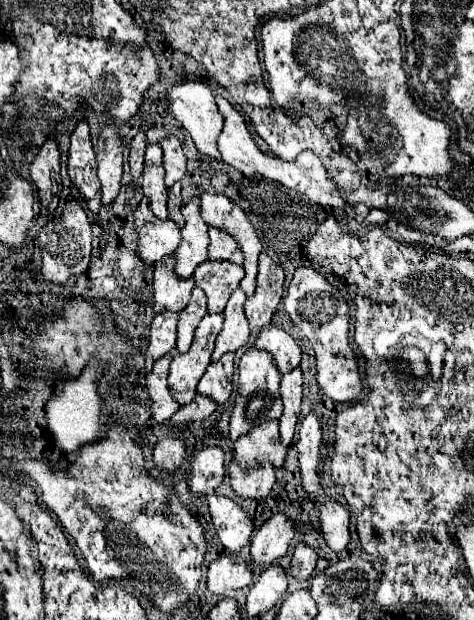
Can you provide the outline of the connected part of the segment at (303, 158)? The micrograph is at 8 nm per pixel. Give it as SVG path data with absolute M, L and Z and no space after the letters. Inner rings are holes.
M215 95L215 99L217 99L217 105L219 105L221 115L225 115L225 127L223 127L221 139L219 139L219 151L221 151L221 157L223 157L225 163L233 165L243 175L261 175L261 177L265 177L269 181L281 183L283 187L293 189L293 191L309 197L309 201L313 201L313 203L317 203L321 207L335 207L335 209L347 209L349 211L349 205L345 205L343 197L337 193L333 181L329 179L325 167L321 165L321 161L317 159L317 155L313 155L313 151L299 153L295 161L283 161L279 157L265 155L257 147L257 143L253 141L253 137L249 135L249 129L245 125L245 119L241 117L241 113L235 111L233 105L225 97Z

